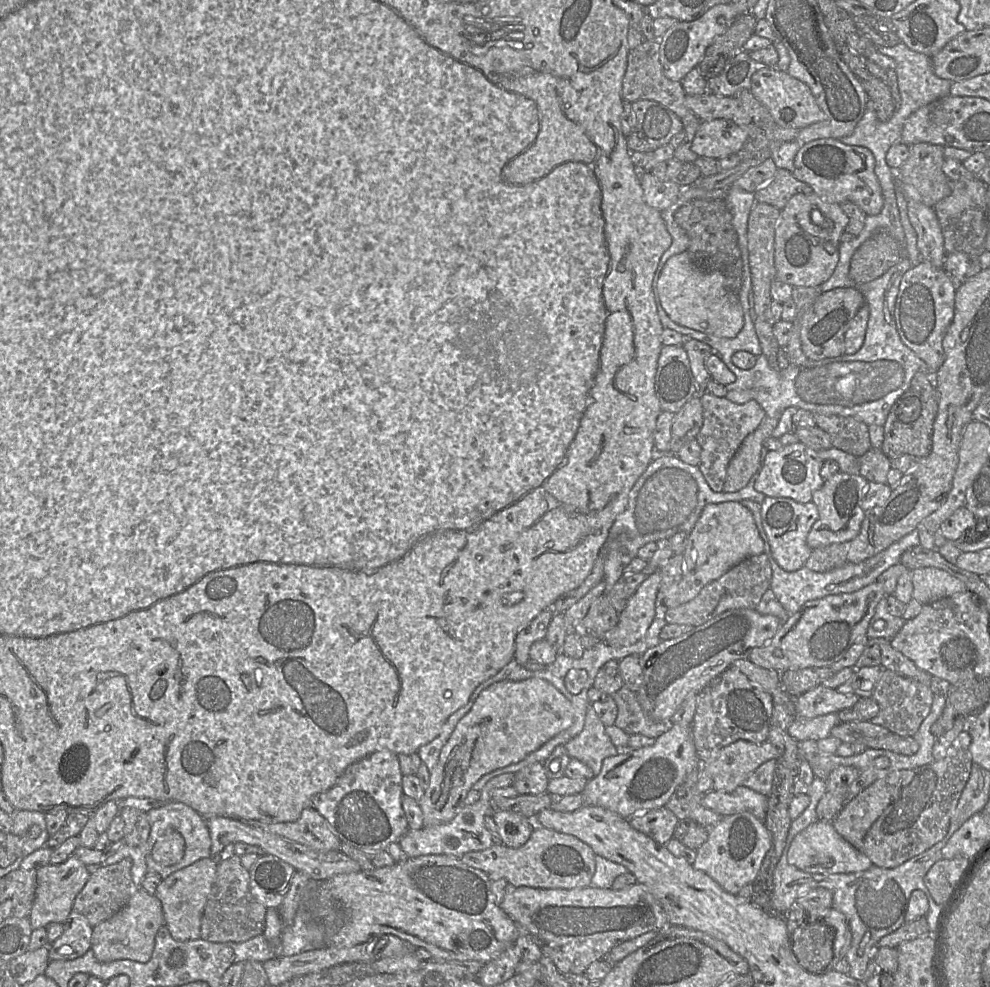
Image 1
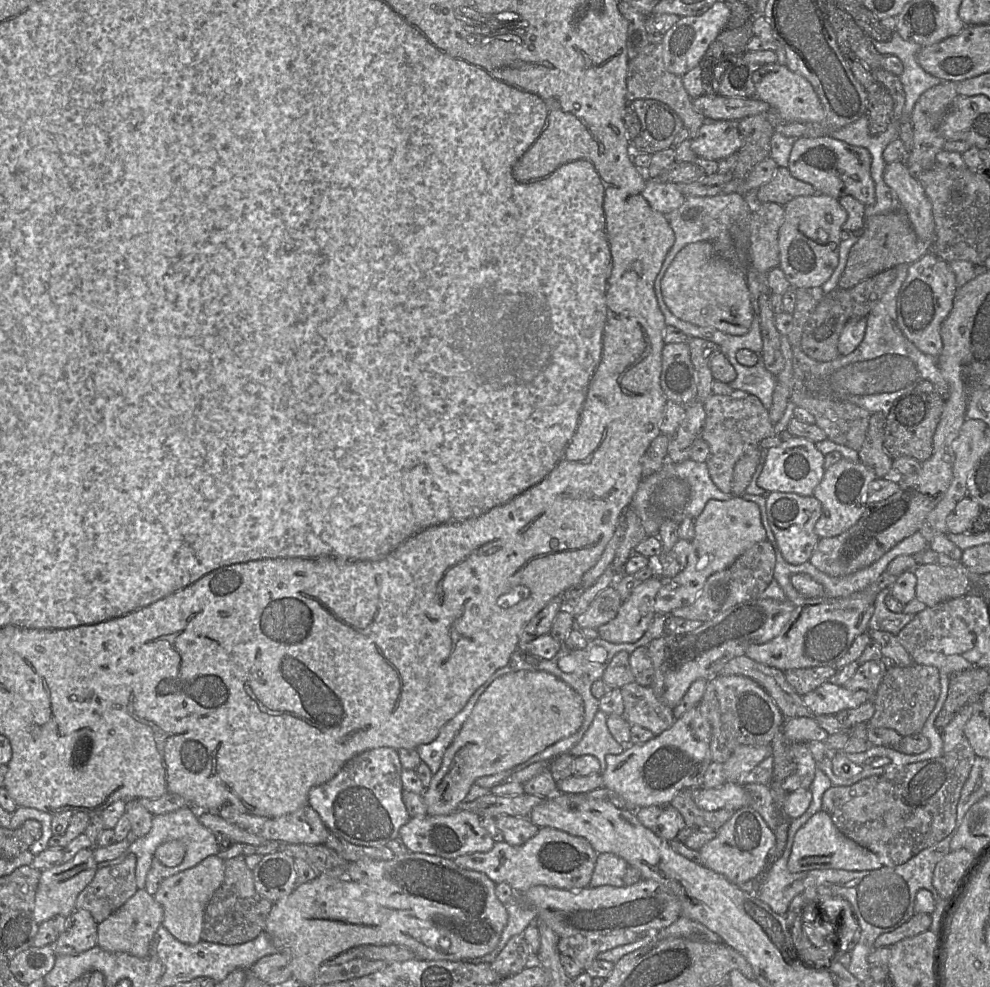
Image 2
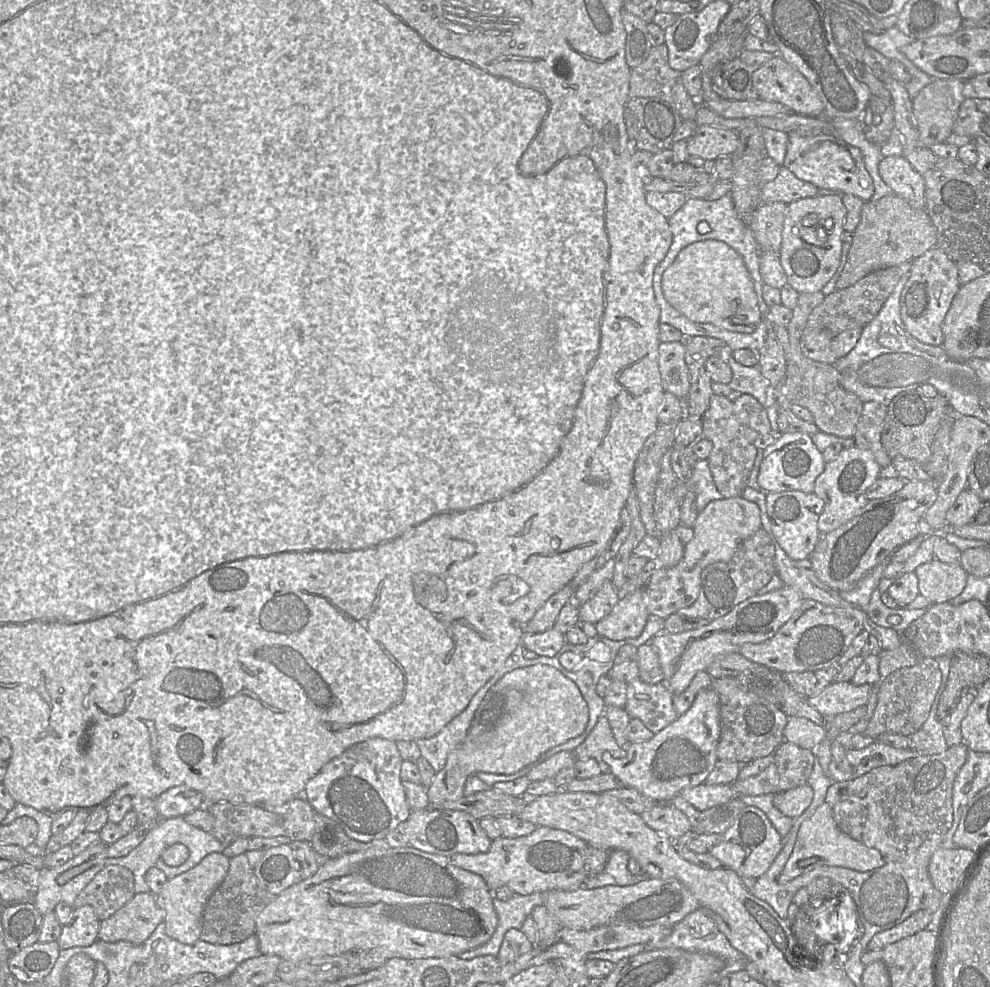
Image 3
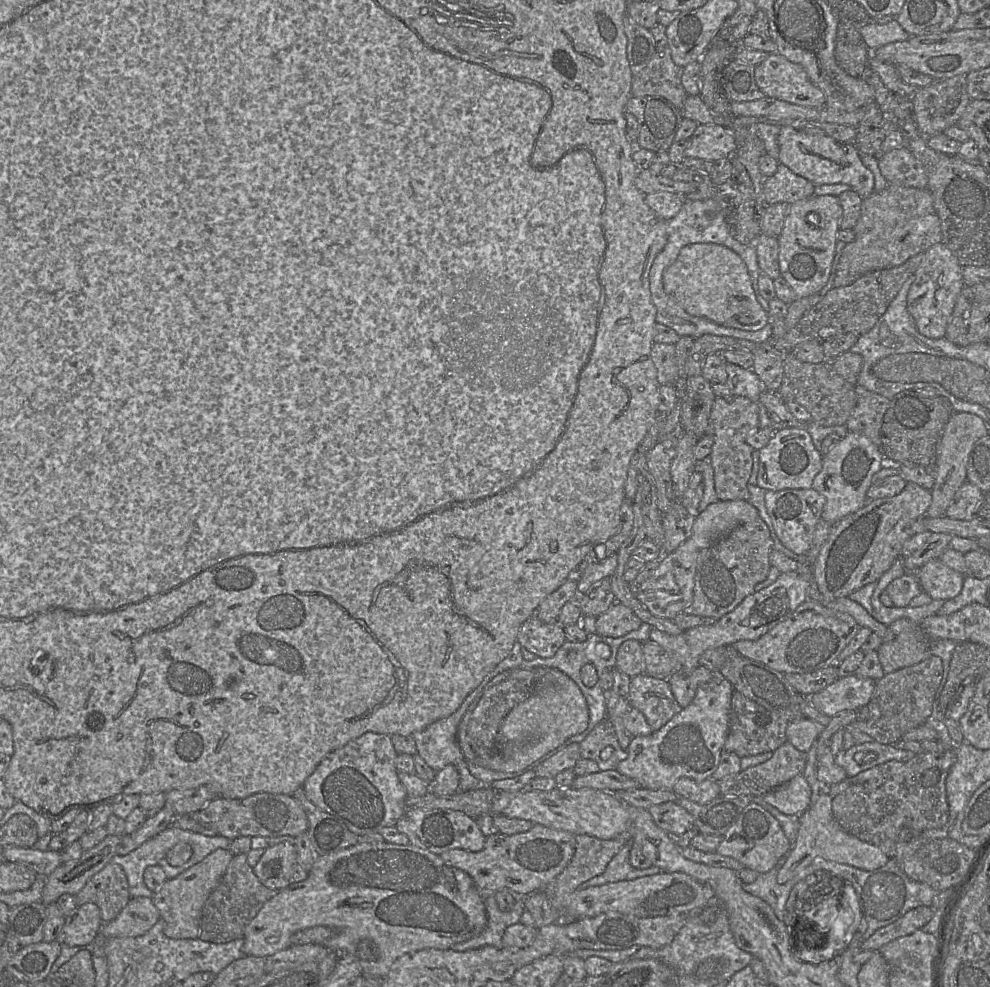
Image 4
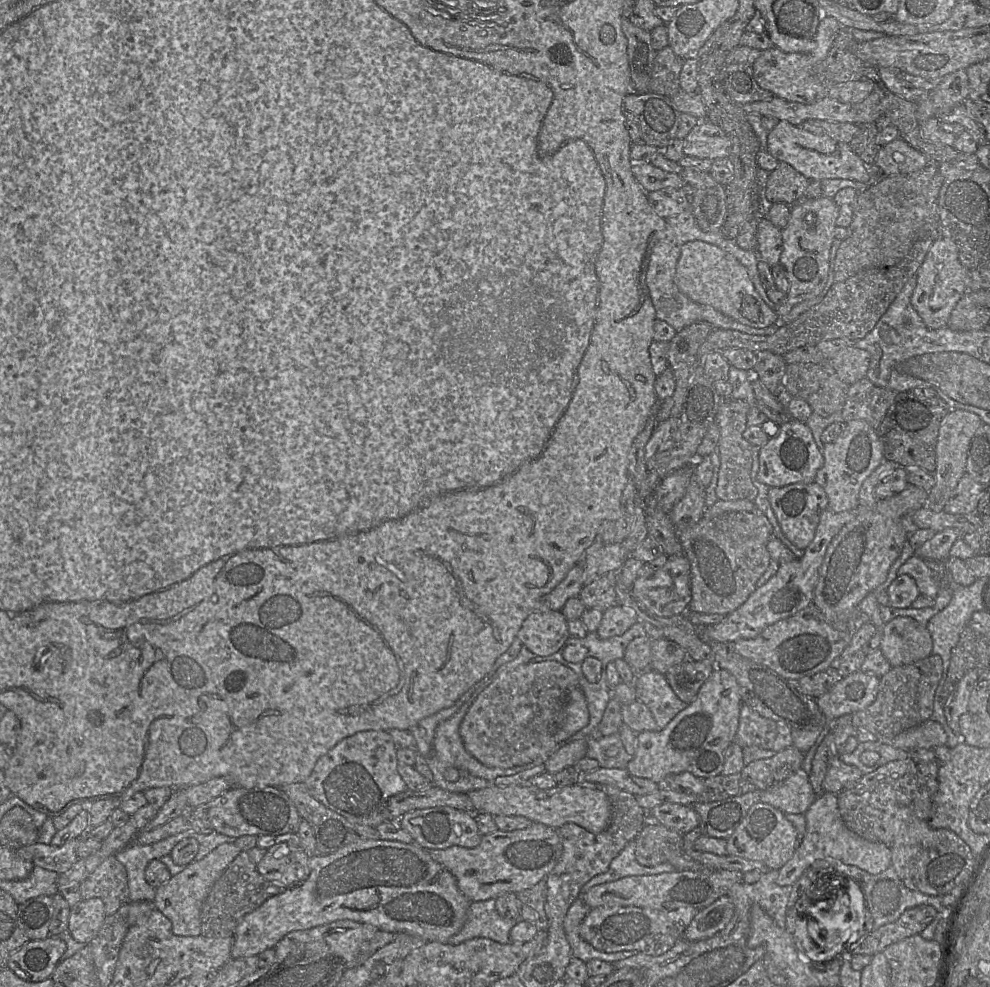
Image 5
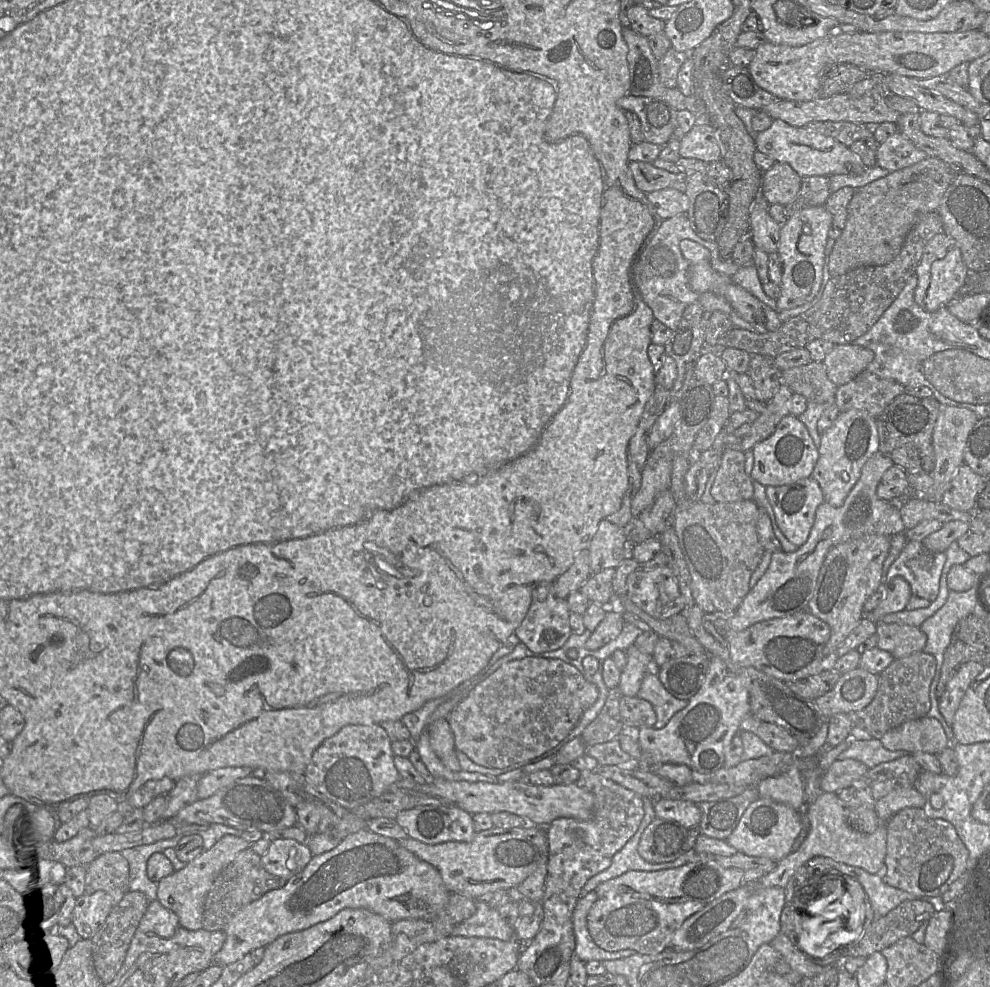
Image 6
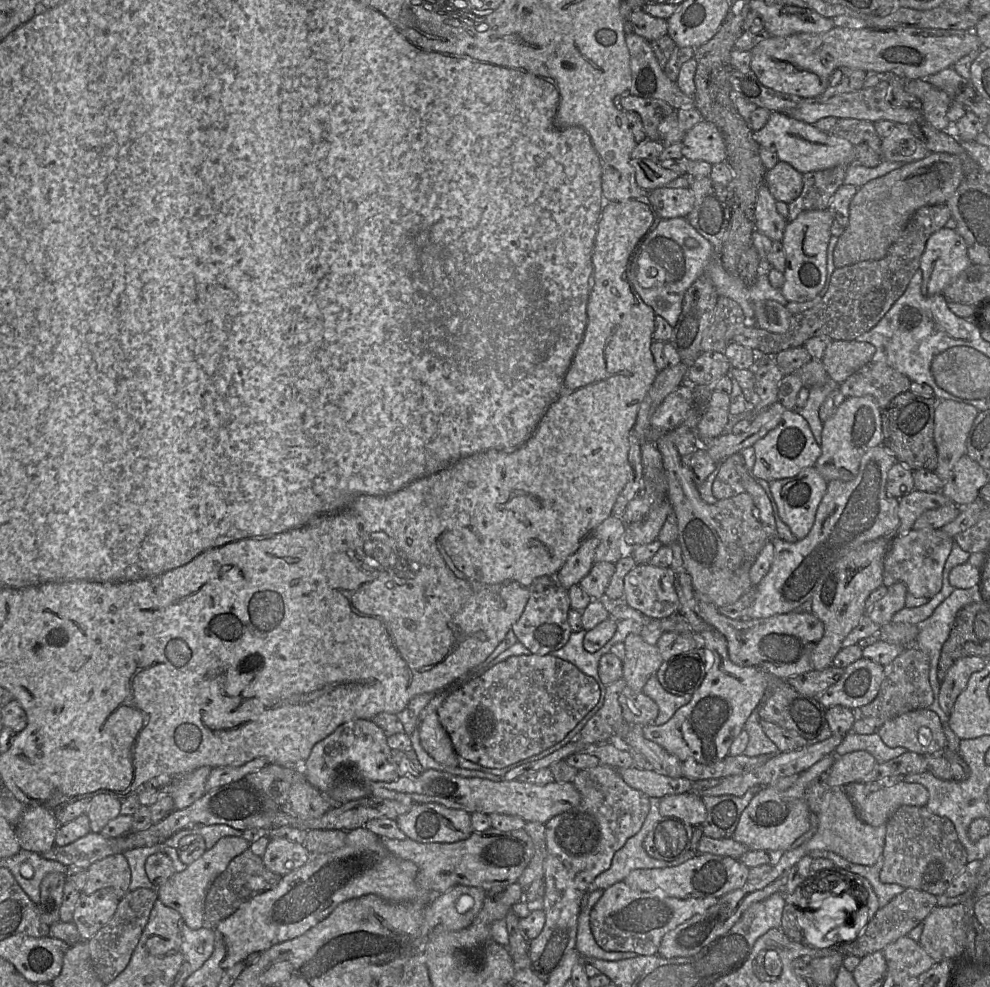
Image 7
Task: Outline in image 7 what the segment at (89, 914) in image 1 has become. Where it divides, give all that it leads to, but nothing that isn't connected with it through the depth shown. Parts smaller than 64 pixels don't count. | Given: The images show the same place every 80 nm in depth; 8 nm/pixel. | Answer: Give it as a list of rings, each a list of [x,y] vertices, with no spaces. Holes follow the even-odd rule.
[[[123,853],[98,860],[87,869],[87,880],[81,894],[91,895],[97,890],[111,888],[119,899],[130,890],[131,870]]]

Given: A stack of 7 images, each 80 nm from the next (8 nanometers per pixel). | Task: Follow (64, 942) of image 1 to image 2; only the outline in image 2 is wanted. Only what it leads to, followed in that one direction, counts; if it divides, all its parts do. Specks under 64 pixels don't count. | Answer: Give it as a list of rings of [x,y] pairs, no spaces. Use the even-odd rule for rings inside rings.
[[[75,909],[66,919],[65,929],[51,944],[56,956],[78,955],[97,945],[97,926],[91,913]]]

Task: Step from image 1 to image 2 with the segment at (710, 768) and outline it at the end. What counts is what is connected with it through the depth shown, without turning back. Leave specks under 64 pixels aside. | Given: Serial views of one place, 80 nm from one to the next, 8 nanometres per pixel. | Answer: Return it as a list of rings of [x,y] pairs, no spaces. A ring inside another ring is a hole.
[[[770,745],[738,746],[729,759],[723,763],[726,782],[736,783],[738,778],[745,776],[770,755],[772,755]]]

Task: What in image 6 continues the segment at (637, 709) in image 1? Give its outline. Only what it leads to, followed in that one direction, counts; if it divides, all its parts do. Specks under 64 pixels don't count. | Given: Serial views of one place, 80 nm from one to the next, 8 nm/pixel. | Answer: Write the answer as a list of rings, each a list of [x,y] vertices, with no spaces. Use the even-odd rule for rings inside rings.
[[[649,670],[642,680],[637,696],[650,702],[656,713],[654,728],[665,727],[672,716],[684,709],[689,700],[680,700],[671,695],[661,683],[655,670]]]

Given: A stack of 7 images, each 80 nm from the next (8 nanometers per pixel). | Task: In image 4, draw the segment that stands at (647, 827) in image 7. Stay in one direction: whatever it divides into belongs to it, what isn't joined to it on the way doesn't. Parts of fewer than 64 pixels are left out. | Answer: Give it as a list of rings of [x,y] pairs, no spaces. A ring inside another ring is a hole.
[[[631,843],[624,845],[620,851],[608,863],[606,870],[598,876],[584,882],[578,889],[587,889],[592,886],[600,886],[607,883],[623,880],[634,880],[639,877],[650,876],[662,872],[656,866],[646,869],[637,869],[630,864]]]

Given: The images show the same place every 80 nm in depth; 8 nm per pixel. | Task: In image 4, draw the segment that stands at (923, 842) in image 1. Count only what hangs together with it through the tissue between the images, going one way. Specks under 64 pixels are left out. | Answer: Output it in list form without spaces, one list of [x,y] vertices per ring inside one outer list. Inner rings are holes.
[[[948,749],[942,755],[923,752],[908,761],[891,760],[831,785],[826,789],[832,797],[834,819],[846,832],[879,847],[889,858],[894,858],[898,844],[919,837],[925,830],[939,829],[947,824],[946,778],[956,760],[956,749]]]

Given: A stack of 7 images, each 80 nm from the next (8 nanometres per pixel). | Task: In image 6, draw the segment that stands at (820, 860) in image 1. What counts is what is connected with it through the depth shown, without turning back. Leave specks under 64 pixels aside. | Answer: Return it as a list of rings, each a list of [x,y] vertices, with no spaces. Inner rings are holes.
[[[823,792],[815,802],[805,805],[805,813],[810,821],[810,831],[796,851],[792,851],[777,863],[776,868],[765,873],[757,882],[763,887],[785,888],[791,876],[802,865],[814,857],[829,857],[844,864],[859,867],[870,874],[877,873],[887,853],[887,827],[879,827],[867,834],[852,828],[845,817],[845,810],[837,793]]]

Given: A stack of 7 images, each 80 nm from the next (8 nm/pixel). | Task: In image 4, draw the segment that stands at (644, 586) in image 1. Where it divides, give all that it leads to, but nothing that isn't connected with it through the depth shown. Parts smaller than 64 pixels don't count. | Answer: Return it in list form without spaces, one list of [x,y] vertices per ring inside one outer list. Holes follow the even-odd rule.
[[[615,602],[606,612],[597,617],[596,634],[619,638],[638,629],[642,623],[630,608]]]

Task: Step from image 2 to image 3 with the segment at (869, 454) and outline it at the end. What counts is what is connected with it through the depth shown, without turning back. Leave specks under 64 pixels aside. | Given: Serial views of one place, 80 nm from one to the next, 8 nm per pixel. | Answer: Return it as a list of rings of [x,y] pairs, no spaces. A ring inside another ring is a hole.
[[[876,401],[864,402],[853,436],[854,445],[869,450],[881,468],[892,463],[892,459],[885,452],[881,443],[881,433],[886,413],[887,406],[884,404]]]

